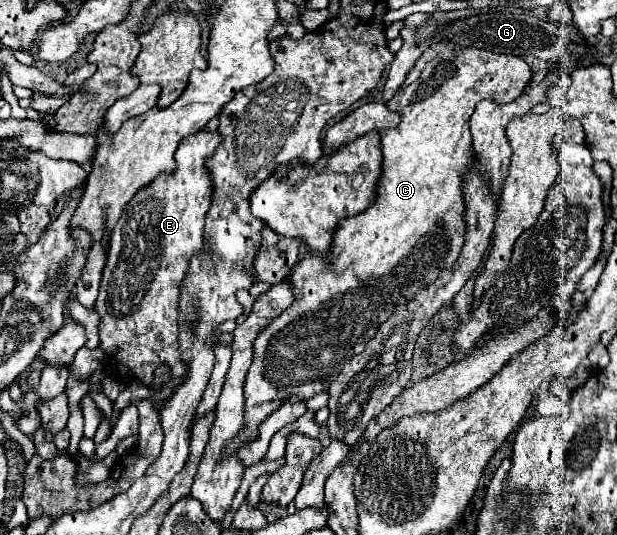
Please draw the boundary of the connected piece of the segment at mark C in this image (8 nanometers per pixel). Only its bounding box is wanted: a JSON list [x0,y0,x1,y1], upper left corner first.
[224,43,532,455]

